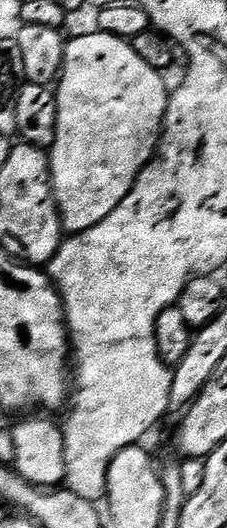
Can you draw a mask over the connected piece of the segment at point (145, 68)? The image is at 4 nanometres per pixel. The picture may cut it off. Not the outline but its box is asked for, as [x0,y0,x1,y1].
[50,34,170,235]

